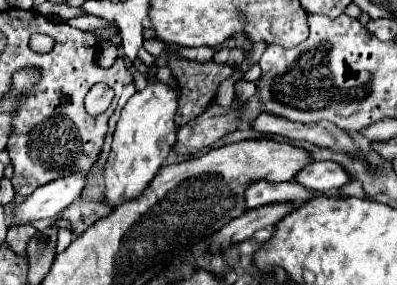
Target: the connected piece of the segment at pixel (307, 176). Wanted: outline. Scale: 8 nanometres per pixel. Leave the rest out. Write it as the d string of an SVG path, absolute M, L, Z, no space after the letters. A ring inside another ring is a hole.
M309 162L297 176L295 182L299 182L305 188L327 192L331 188L341 188L349 182L347 172L335 164L335 162Z

